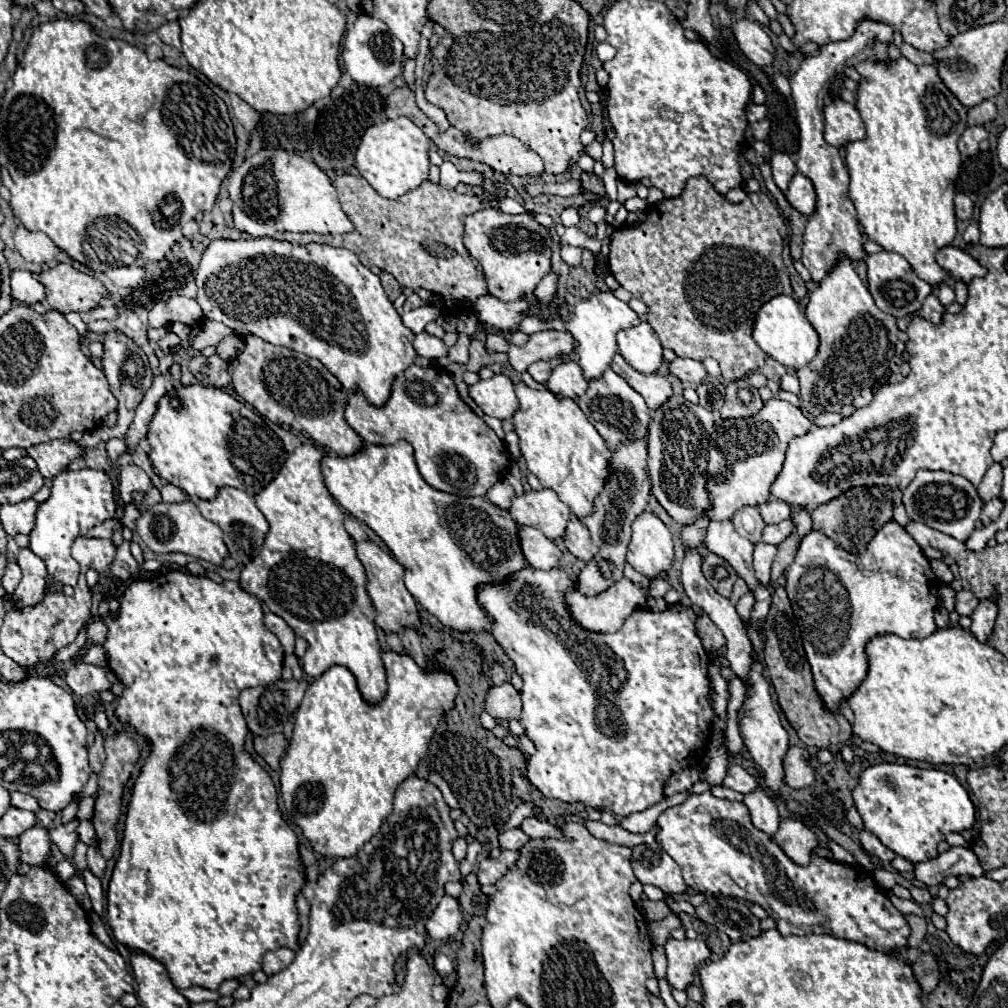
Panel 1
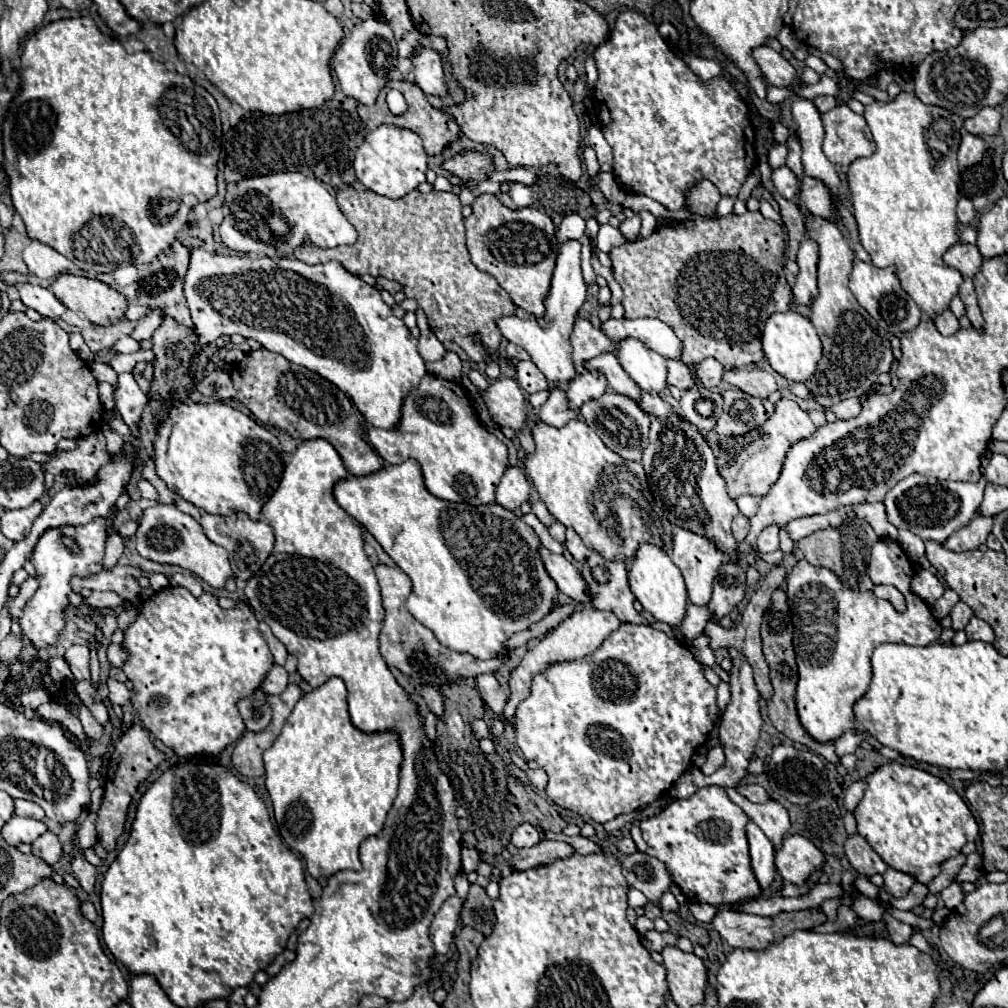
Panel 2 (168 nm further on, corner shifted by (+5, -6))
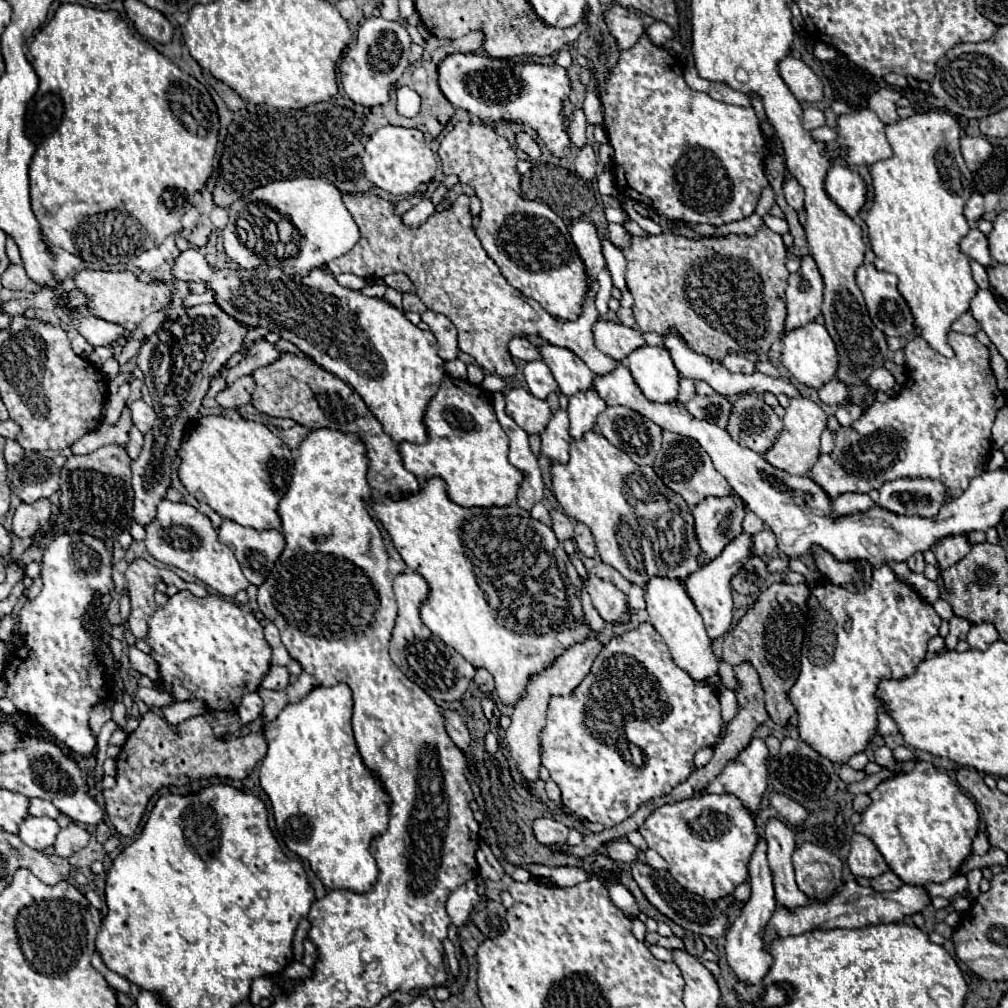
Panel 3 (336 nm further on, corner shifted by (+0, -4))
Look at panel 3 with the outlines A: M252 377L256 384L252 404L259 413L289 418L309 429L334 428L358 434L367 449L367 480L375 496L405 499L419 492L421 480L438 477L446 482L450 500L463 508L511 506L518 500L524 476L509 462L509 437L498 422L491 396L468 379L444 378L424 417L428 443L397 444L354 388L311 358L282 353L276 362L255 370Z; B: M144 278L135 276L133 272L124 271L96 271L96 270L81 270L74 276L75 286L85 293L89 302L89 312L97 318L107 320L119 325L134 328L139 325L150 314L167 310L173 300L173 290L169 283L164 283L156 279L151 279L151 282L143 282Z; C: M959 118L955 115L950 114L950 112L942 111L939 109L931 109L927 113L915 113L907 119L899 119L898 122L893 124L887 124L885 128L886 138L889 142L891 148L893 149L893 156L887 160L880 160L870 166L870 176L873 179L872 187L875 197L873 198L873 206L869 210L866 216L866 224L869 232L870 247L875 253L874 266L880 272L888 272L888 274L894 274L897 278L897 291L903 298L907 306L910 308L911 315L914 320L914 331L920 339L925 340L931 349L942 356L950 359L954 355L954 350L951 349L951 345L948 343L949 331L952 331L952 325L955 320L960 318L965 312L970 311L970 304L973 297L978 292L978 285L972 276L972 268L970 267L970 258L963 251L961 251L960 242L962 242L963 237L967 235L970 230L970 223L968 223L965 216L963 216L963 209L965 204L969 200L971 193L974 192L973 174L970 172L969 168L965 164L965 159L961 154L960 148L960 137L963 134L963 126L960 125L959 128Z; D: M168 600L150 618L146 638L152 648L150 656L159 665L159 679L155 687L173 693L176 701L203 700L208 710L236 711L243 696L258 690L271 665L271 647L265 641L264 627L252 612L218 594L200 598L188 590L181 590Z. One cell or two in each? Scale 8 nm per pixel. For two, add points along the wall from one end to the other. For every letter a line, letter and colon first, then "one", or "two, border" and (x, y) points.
A: two, border (397, 444), (403, 464), (420, 480)
B: one
C: one
D: one

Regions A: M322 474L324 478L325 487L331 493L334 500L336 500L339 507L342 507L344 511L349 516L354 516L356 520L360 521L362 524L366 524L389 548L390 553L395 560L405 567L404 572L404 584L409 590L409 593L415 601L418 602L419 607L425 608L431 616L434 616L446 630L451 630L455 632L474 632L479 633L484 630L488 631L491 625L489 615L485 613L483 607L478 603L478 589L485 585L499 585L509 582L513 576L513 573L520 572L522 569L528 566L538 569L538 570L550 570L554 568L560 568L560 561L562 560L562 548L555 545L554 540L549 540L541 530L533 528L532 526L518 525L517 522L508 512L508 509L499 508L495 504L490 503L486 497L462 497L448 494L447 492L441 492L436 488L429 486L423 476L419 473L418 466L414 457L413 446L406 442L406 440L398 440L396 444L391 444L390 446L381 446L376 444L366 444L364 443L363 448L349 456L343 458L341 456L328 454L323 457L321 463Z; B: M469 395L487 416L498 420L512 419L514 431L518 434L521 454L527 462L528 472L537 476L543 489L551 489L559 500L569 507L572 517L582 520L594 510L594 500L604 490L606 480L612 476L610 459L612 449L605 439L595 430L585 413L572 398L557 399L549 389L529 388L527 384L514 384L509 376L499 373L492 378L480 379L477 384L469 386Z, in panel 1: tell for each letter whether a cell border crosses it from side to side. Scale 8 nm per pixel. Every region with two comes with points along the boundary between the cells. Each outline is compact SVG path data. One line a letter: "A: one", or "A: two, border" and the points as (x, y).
A: two, border (518, 525), (517, 538), (520, 541), (521, 554), (529, 565)
B: two, border (515, 384), (513, 387), (519, 407), (512, 418)

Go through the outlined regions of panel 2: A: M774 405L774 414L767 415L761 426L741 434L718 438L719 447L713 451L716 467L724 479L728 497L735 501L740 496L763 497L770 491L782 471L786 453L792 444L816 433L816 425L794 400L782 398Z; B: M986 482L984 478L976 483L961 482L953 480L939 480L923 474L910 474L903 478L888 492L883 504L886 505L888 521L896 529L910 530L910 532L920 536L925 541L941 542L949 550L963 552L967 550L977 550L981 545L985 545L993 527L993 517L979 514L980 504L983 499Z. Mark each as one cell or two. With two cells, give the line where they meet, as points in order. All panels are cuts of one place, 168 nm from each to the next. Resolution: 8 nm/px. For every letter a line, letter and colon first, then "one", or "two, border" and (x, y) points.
A: one
B: two, border (978, 512), (961, 528), (943, 543)

